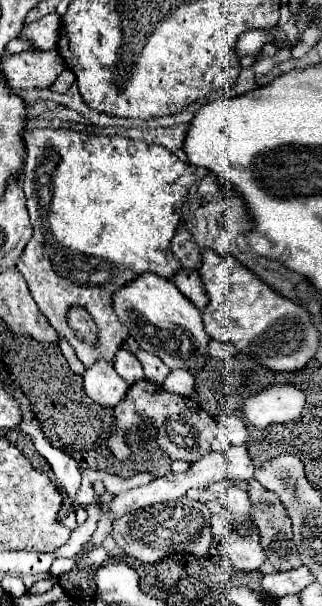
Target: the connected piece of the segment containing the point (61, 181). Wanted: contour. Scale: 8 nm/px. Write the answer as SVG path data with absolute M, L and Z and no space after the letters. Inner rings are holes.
M33 128L27 130L27 134L29 138L23 138L27 154L21 184L33 224L33 238L21 254L17 270L23 274L41 314L53 324L59 336L71 344L85 368L95 364L95 360L113 362L115 352L127 338L127 330L111 310L111 294L141 272L155 272L163 278L177 272L179 264L171 254L171 238L181 220L183 196L187 194L189 184L203 178L207 170L183 164L163 146L121 136L95 136L63 128ZM73 304L81 304L99 326L97 346L91 348L73 338L65 318L67 308Z

